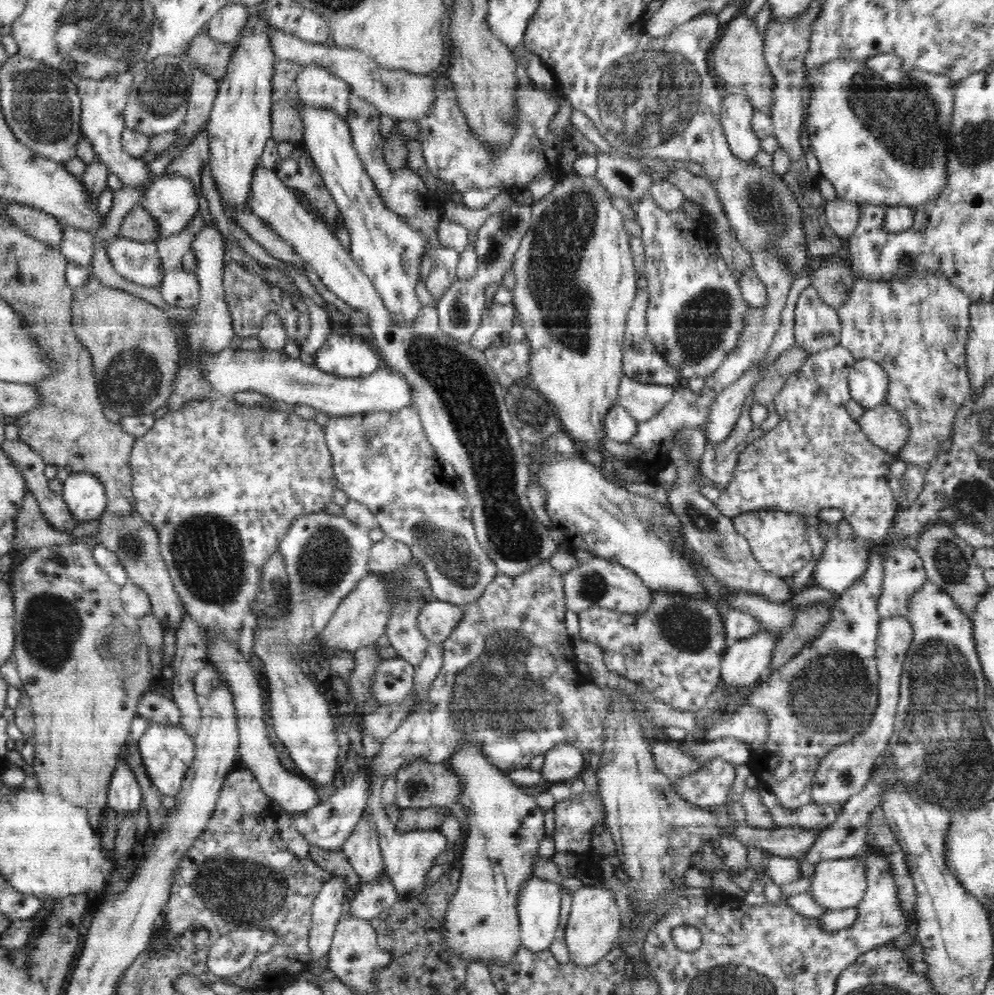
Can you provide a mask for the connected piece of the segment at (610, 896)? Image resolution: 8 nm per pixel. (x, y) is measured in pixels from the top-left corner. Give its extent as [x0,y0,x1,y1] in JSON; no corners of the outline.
[565,884,622,968]

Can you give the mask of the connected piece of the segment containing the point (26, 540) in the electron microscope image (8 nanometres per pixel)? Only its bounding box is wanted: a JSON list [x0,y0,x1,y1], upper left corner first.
[14,490,72,551]

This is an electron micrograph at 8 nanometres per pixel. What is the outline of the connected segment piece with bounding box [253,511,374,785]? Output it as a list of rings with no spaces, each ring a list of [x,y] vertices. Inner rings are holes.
[[[324,511],[298,515],[279,544],[288,573],[288,610],[268,621],[258,619],[255,628],[253,654],[262,660],[267,675],[272,726],[300,774],[312,784],[332,783],[338,770],[340,747],[328,702],[312,679],[301,671],[298,662],[302,662],[310,640],[320,636],[342,599],[369,571],[369,554],[374,542],[368,532],[345,515]]]

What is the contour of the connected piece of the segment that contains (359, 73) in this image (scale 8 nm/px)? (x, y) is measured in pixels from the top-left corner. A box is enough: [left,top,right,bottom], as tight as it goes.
[269,26,436,121]

